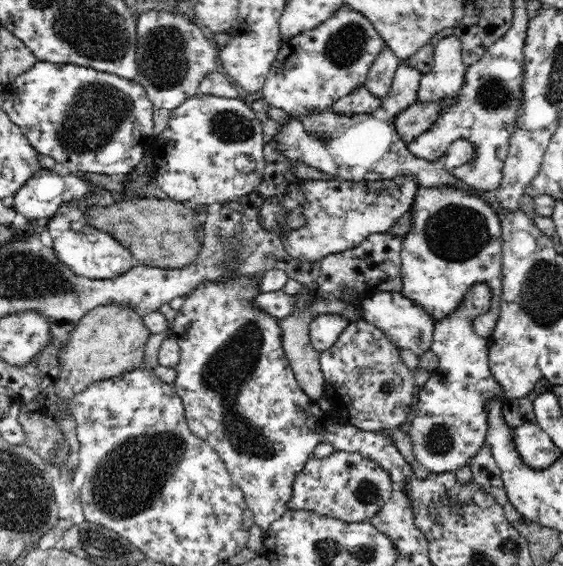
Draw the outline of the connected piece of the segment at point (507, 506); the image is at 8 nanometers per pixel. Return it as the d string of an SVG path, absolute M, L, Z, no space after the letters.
M483 446L479 452L470 458L468 464L472 470L472 478L483 490L493 495L497 504L503 507L504 515L511 522L527 522L527 519L517 512L509 502L504 482L501 478L501 469L497 466L489 446Z

